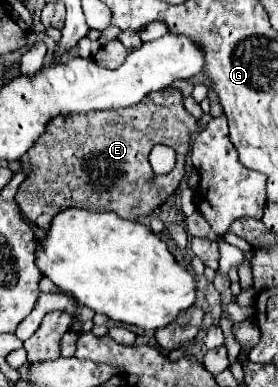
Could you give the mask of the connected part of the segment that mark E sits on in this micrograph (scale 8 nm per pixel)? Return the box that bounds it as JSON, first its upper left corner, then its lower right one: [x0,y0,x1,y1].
[16,89,198,231]

